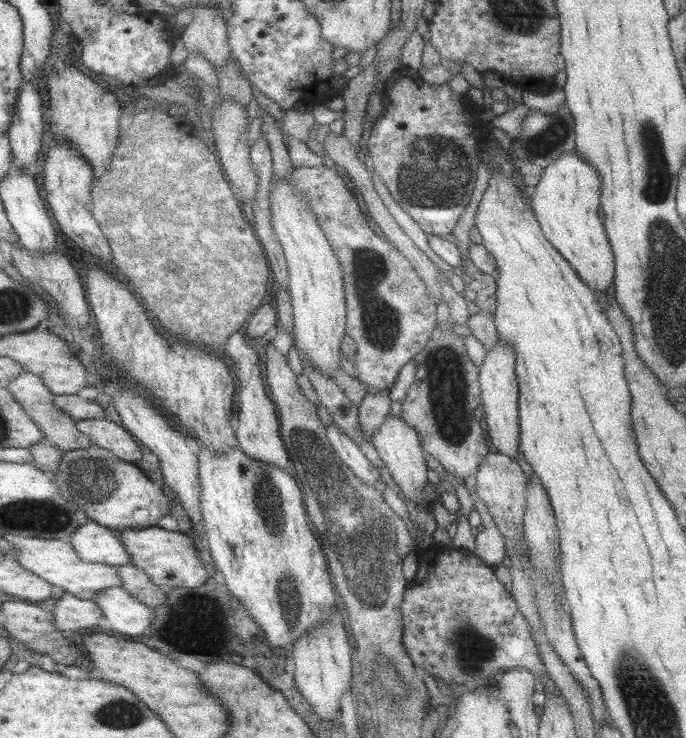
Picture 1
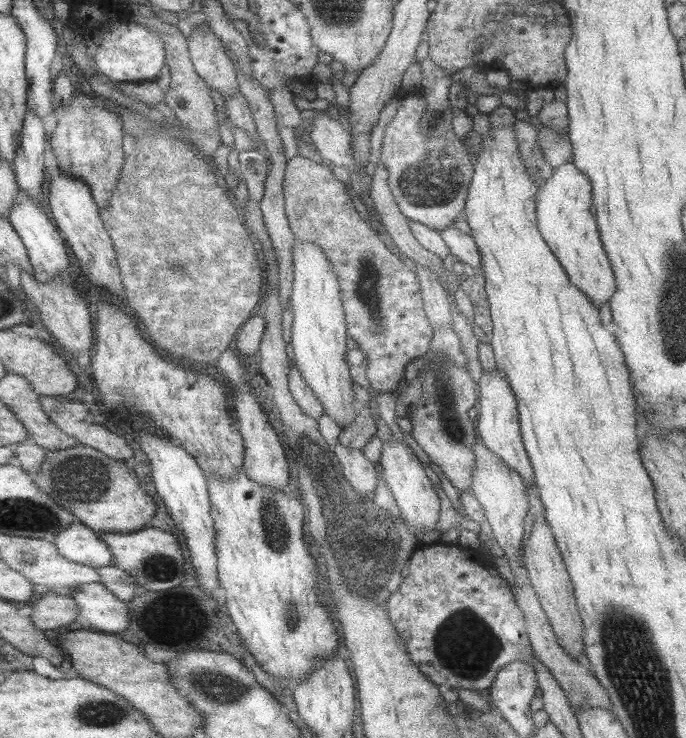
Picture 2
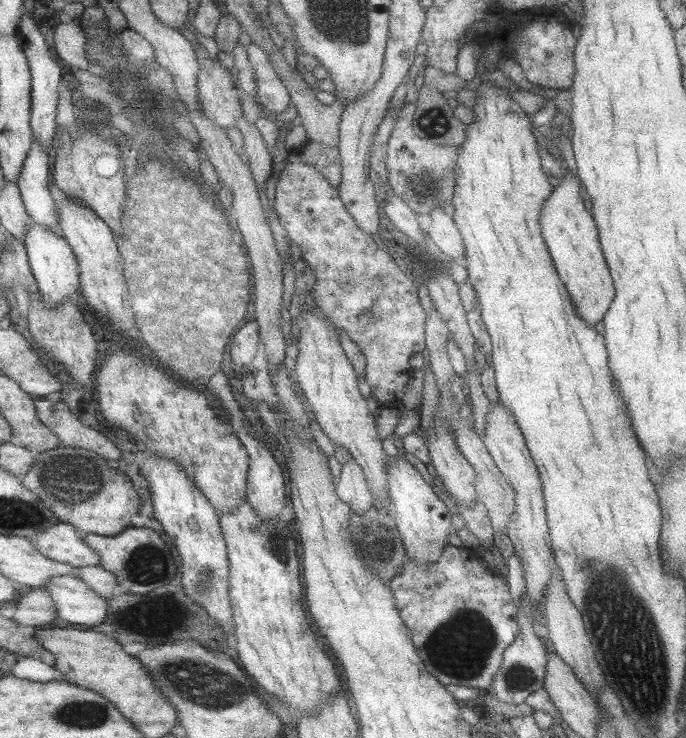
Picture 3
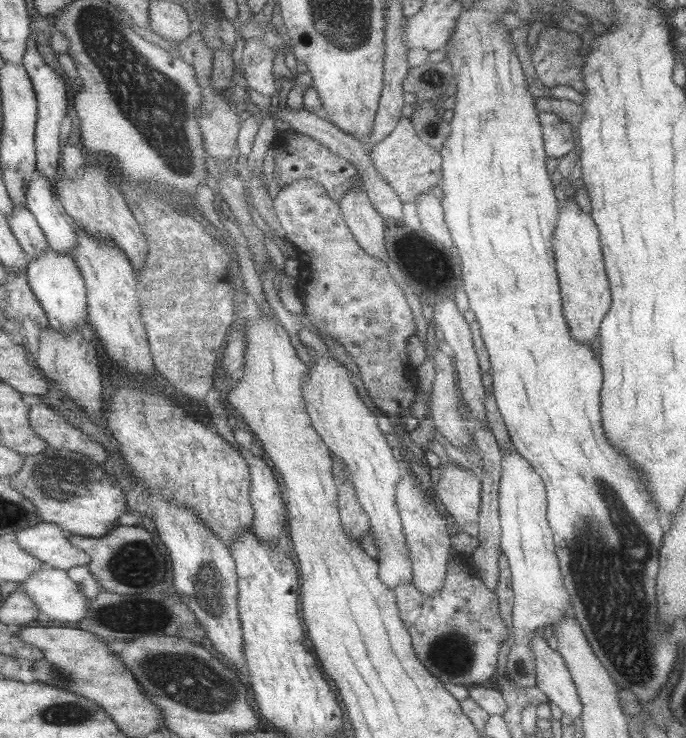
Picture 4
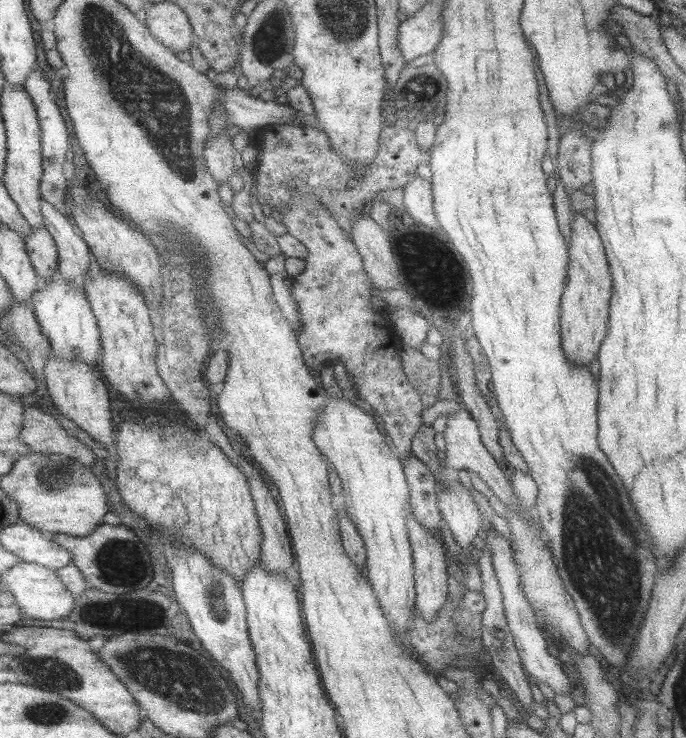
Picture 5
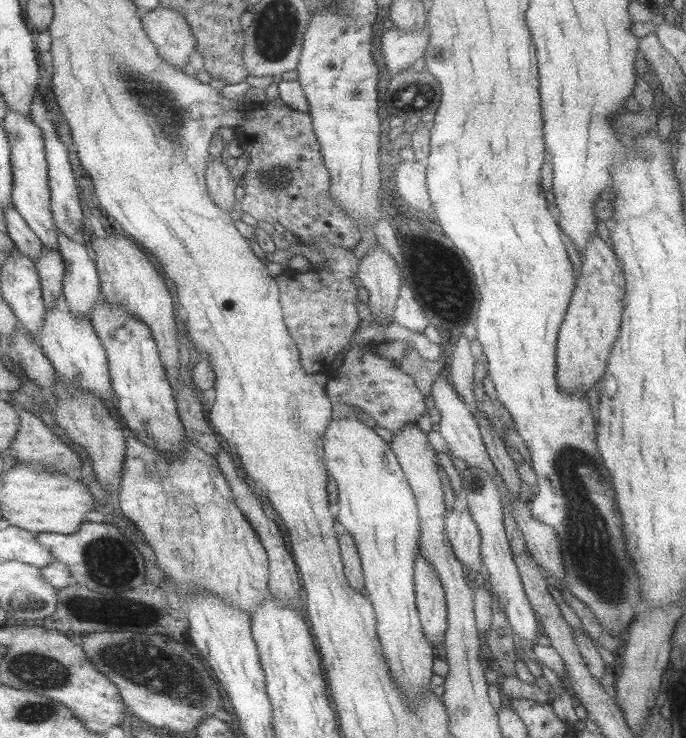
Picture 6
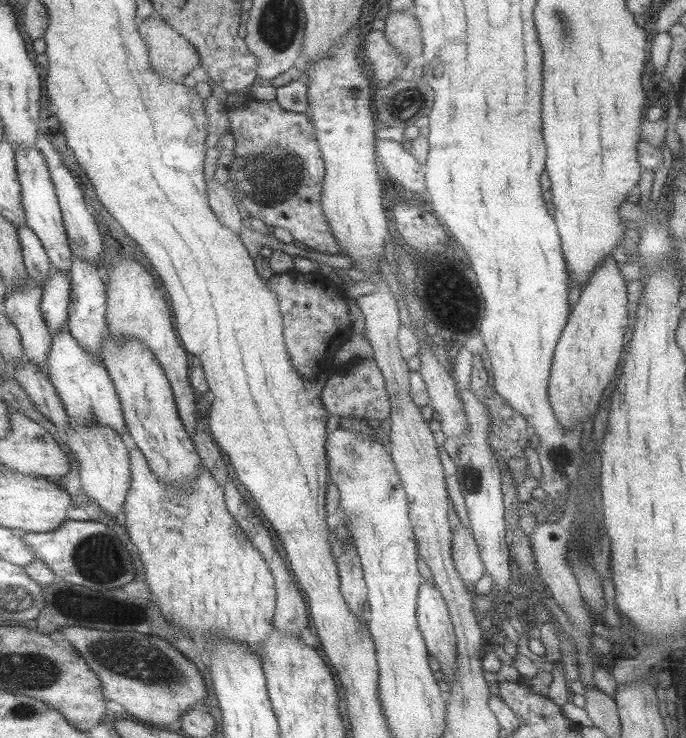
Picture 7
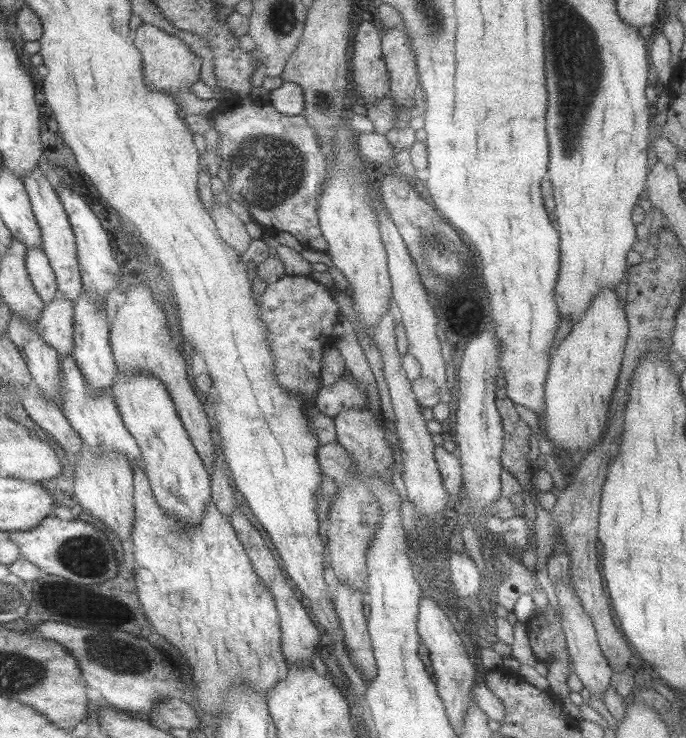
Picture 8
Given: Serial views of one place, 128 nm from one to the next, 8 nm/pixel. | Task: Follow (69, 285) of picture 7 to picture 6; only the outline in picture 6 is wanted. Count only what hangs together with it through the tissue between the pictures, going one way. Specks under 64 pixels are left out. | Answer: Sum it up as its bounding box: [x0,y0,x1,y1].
[37,247,68,310]

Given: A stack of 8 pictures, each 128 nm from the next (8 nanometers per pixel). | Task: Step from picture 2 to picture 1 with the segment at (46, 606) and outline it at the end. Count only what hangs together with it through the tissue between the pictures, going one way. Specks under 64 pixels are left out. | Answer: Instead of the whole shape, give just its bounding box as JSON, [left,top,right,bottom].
[52,593,107,633]

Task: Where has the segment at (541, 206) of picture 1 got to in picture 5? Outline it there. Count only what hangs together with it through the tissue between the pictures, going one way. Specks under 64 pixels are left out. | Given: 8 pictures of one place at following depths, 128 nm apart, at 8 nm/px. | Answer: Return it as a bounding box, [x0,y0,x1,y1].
[561,212,612,366]

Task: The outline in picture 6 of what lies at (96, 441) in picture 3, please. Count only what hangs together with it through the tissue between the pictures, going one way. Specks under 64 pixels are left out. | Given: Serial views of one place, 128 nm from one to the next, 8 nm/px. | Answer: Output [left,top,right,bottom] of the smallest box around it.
[12,410,84,477]

